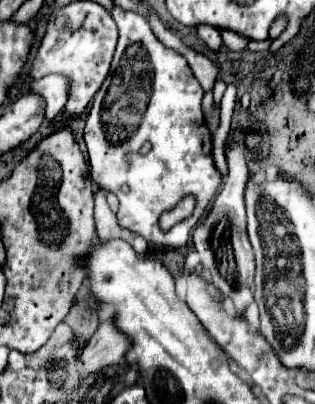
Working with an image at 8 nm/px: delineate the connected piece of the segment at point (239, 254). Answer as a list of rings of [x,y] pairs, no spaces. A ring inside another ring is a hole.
[[[228,135],[226,137],[226,161],[228,161],[228,177],[218,191],[210,213],[204,217],[204,221],[196,227],[192,241],[200,255],[202,265],[210,271],[212,283],[234,301],[234,307],[238,313],[244,313],[244,309],[254,299],[254,253],[252,245],[248,241],[246,233],[246,209],[244,209],[244,187],[248,179],[248,167],[244,159],[244,147],[242,143]]]

